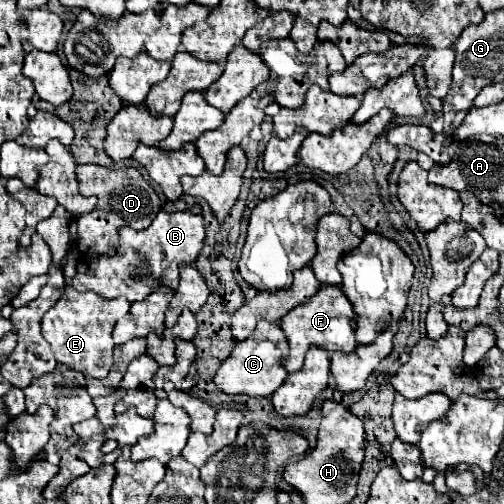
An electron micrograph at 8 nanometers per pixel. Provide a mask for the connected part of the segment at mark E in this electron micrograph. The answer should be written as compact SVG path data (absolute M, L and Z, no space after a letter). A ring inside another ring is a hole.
M66 287L60 301L44 315L42 335L52 345L58 363L76 369L84 375L90 375L94 379L104 379L112 367L112 329L116 321L128 313L128 309L130 303L124 301L124 297L108 301L92 291L78 293L76 289Z

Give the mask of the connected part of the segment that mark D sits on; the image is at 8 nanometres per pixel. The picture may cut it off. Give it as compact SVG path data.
M78 165L76 167L78 187L82 195L96 195L98 205L92 213L78 217L78 235L76 249L88 255L114 255L118 245L118 229L132 227L144 229L148 227L156 213L162 209L162 203L150 183L140 175L134 167L100 167L100 165Z

